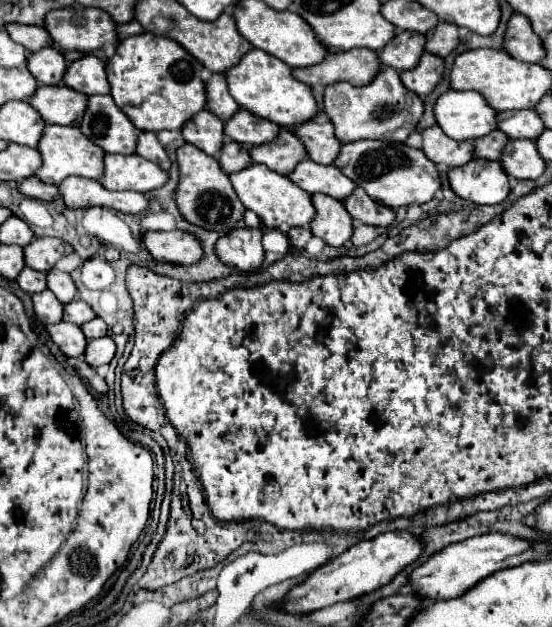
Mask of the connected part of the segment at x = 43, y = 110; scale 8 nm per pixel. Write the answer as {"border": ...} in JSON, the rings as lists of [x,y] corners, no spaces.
{"border":[[[40,85],[30,103],[48,125],[78,125],[88,109],[88,95],[66,85]]]}

